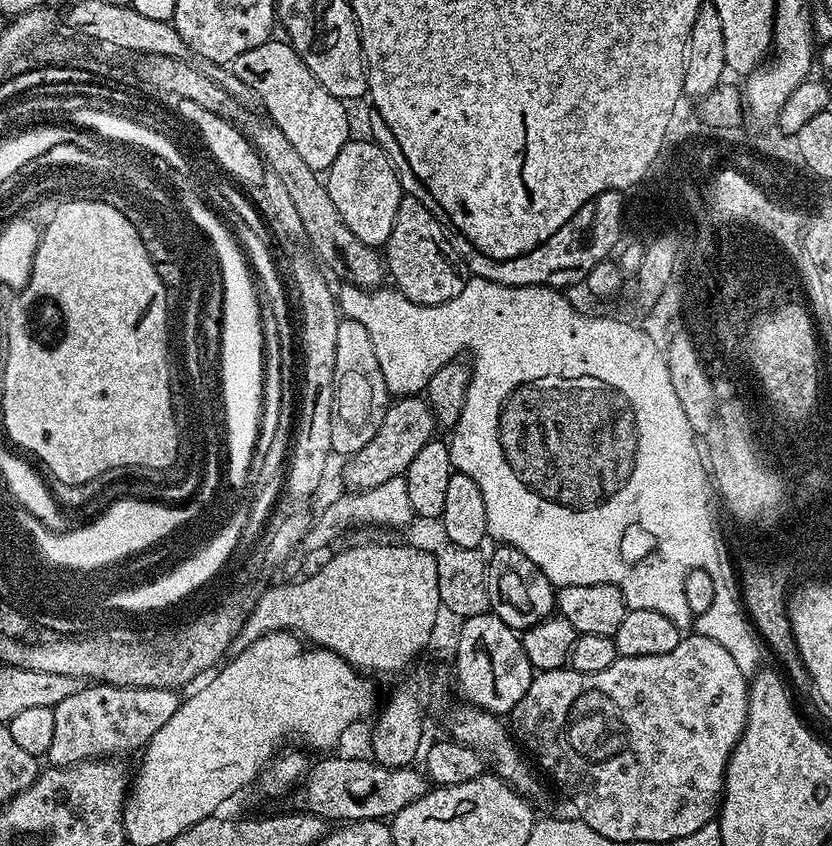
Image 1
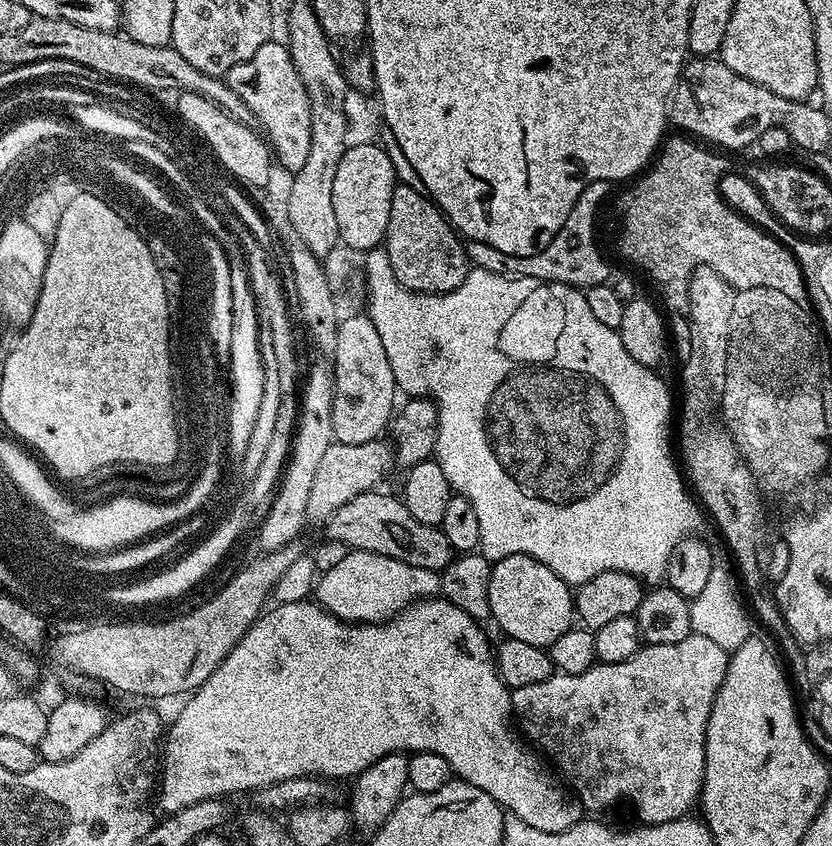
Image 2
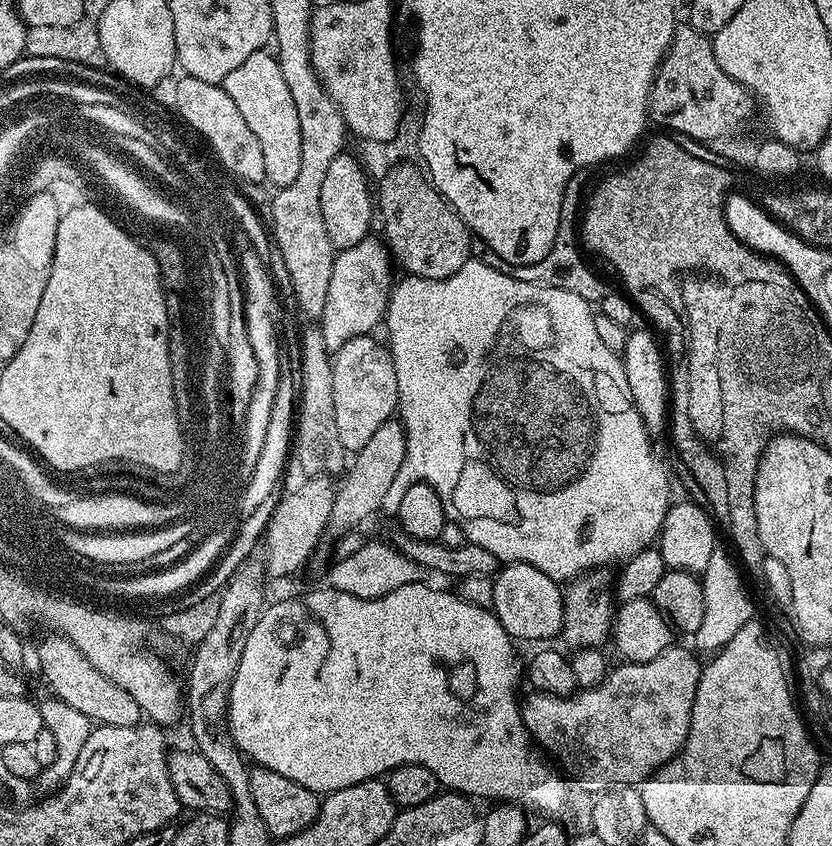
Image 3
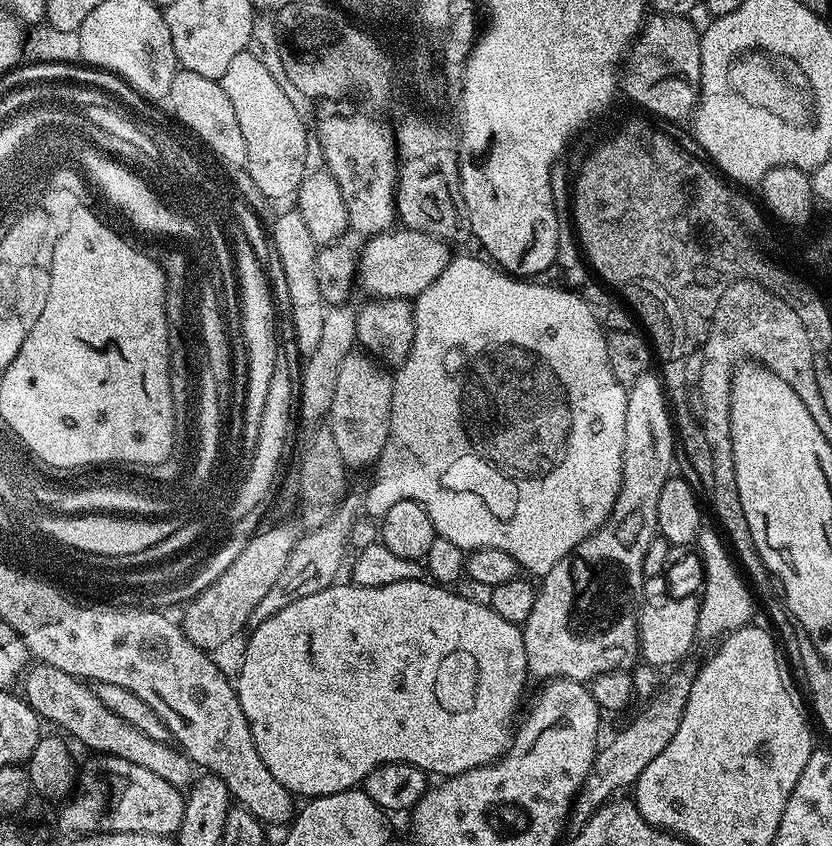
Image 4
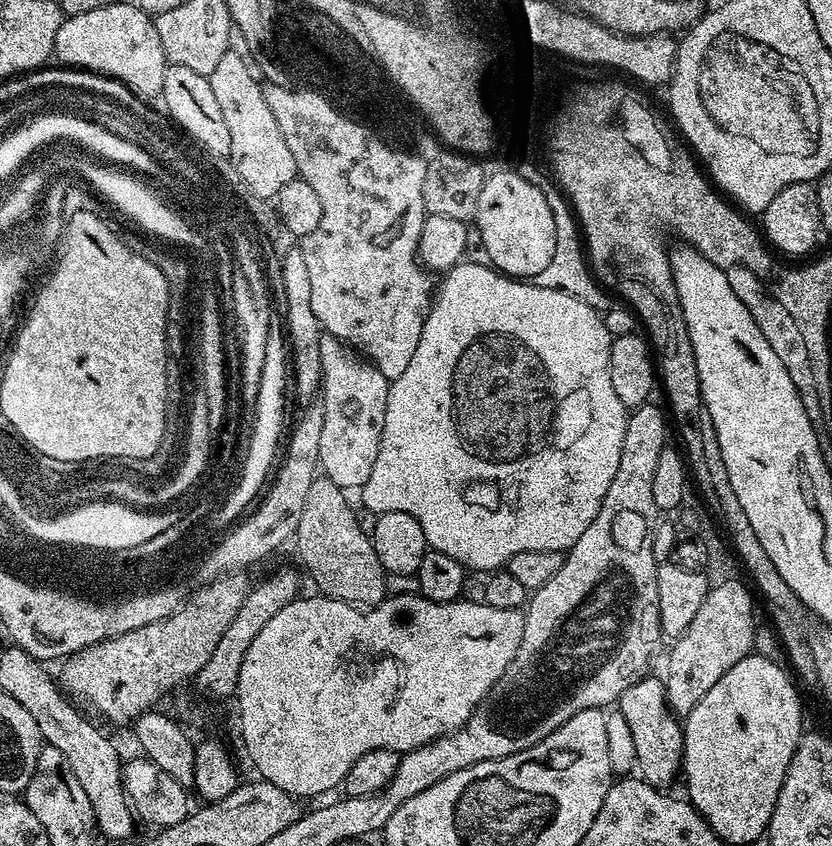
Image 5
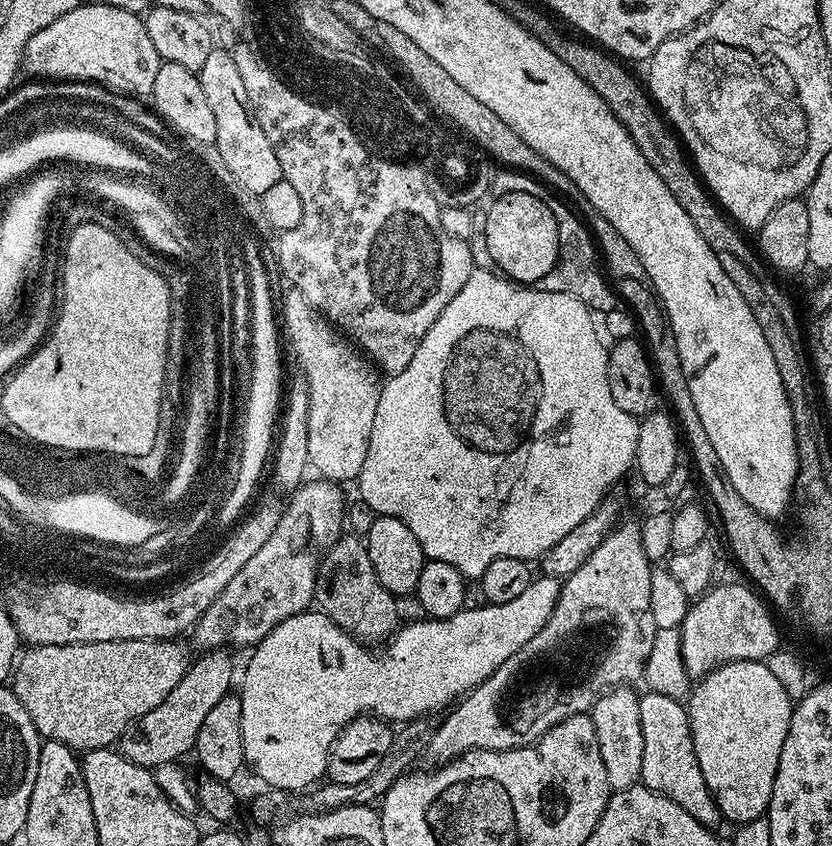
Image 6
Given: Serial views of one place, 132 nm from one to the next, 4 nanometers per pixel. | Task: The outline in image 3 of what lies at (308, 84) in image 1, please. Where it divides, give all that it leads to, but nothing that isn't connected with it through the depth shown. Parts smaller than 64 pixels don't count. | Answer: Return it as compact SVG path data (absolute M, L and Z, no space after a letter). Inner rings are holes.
M261 50L250 54L246 62L242 62L231 74L226 74L223 82L226 94L234 101L234 106L242 114L246 126L250 126L254 138L258 138L258 146L262 146L262 163L266 166L266 180L269 185L283 186L298 178L298 169L302 167L302 130L298 126L298 110L294 106L294 98L282 79L282 66L276 61L271 51Z

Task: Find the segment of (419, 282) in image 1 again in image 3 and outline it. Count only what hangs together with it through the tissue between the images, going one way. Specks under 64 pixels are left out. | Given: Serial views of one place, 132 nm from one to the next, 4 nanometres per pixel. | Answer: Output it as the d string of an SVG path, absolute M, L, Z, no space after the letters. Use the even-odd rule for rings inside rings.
M385 171L381 175L380 188L378 184L378 220L379 223L380 220L384 223L385 237L383 236L383 239L387 241L386 246L390 251L391 259L399 267L401 264L407 275L431 280L450 278L450 274L462 270L464 263L473 255L474 237L472 233L462 222L460 215L452 209L451 204L444 199L444 195L432 185L432 181L426 174L390 174Z

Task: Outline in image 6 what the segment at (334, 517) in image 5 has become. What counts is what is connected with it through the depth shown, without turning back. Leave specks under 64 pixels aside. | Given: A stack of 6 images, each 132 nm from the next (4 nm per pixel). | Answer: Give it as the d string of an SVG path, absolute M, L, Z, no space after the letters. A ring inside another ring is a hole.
M355 534L341 535L323 553L320 573L316 575L314 600L319 611L365 646L376 646L387 641L401 623L396 609L396 597L390 595L382 582L378 582L378 574L374 574L374 566L370 562L367 543Z

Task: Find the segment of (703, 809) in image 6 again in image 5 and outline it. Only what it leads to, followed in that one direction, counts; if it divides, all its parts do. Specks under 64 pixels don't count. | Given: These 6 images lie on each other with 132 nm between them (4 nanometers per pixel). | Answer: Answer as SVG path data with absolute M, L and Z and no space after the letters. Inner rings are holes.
M649 674L642 677L634 686L626 686L618 701L618 710L630 726L636 751L636 768L647 784L661 790L667 789L682 772L684 759L684 730L672 707L668 705L663 679Z

